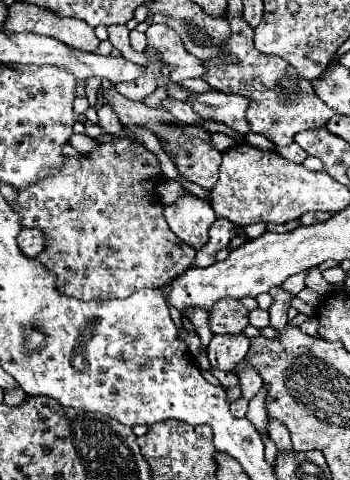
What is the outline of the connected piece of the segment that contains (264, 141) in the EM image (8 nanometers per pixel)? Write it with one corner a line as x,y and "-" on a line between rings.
247,133
245,135
245,141
247,143
251,143
251,145
255,145
255,147
261,147
261,149
275,149
275,145
265,137
265,135
261,135
261,133

